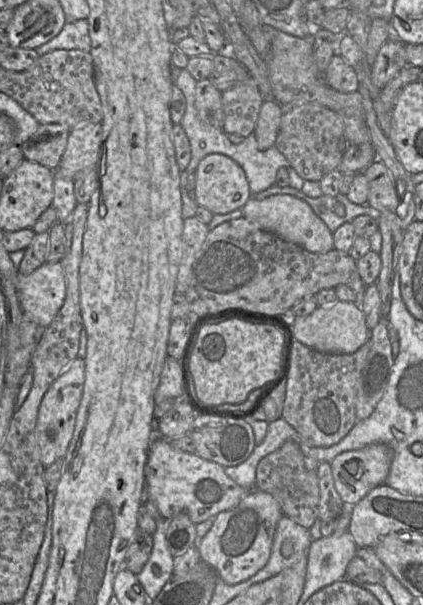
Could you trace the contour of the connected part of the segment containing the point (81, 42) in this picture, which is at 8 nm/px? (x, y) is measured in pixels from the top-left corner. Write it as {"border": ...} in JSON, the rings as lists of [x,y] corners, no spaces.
{"border":[[[80,19],[72,23],[65,23],[61,32],[47,43],[37,47],[39,56],[54,50],[78,49],[90,53],[91,40],[87,19]]]}

